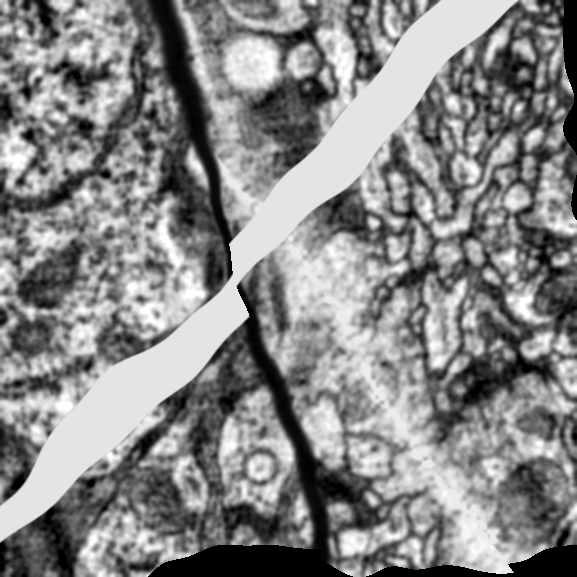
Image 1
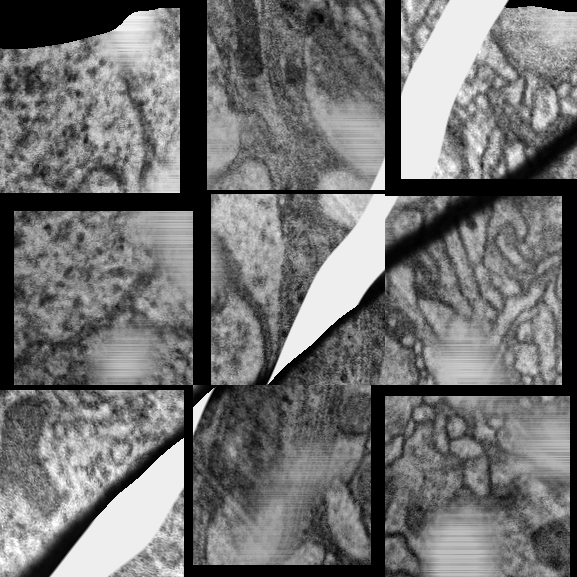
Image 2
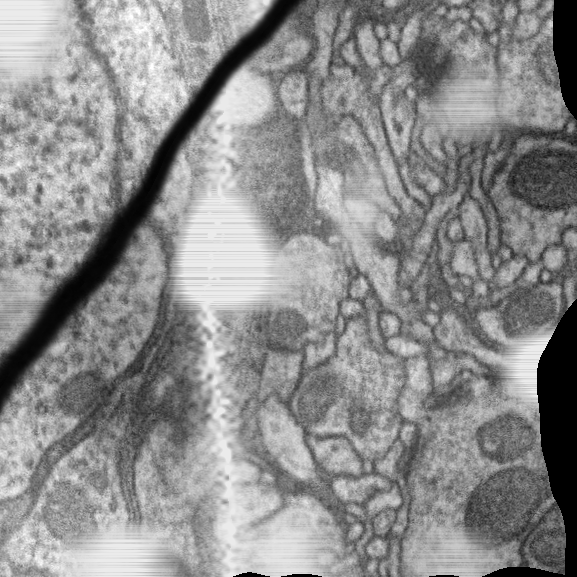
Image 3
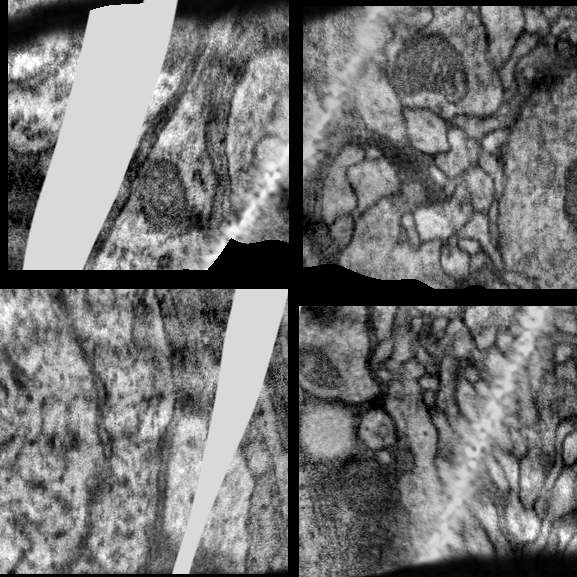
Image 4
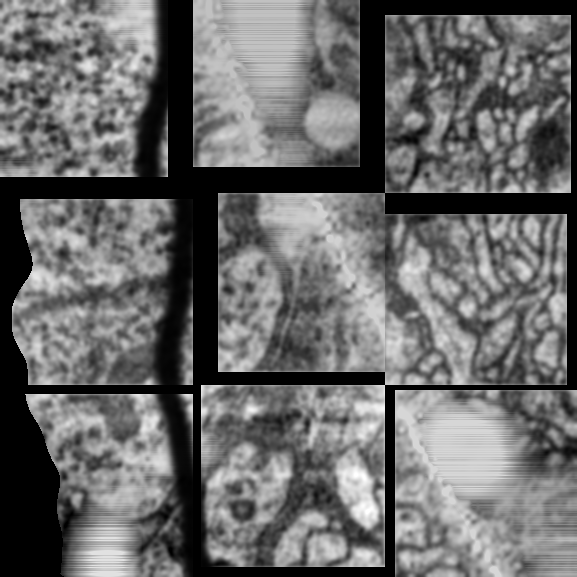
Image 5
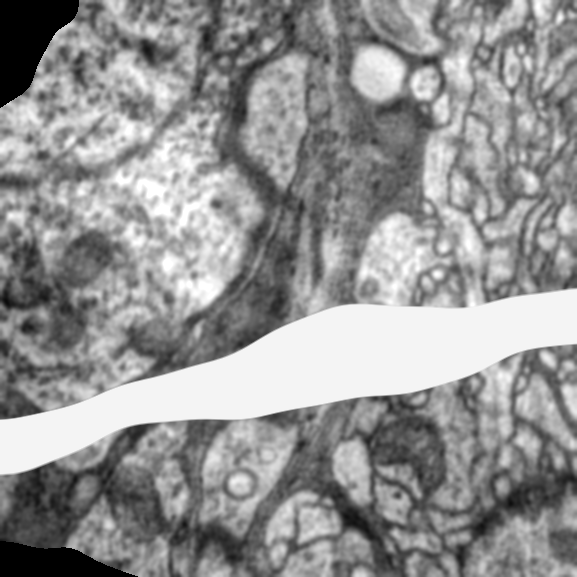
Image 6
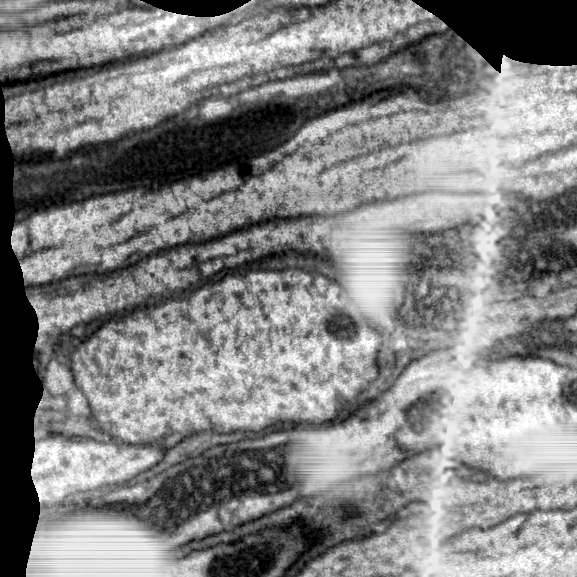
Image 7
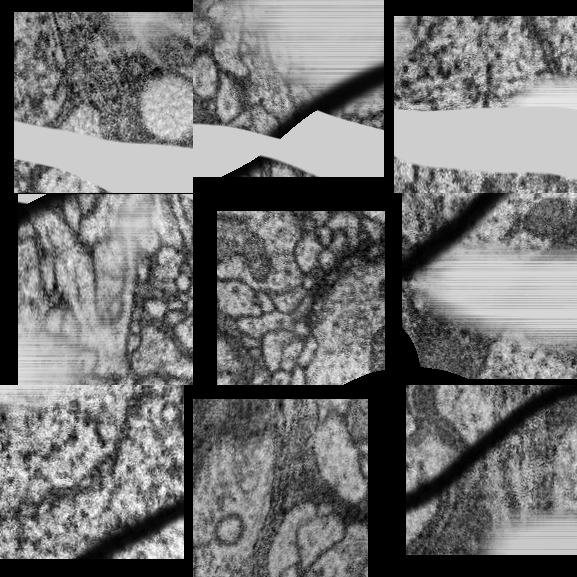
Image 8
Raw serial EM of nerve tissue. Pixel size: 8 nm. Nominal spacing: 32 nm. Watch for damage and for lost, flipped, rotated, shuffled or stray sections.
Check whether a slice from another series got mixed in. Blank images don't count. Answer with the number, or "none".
7

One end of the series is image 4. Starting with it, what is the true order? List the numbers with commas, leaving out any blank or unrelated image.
4, 1, 6, 8, 5, 3, 2

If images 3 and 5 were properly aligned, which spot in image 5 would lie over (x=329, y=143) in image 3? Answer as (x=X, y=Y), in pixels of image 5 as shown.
(x=423, y=222)

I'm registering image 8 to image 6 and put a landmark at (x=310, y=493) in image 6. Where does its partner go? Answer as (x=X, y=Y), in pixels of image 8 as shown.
(x=303, y=508)

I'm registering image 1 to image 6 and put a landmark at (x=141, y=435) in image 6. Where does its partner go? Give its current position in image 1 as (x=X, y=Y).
(x=154, y=440)

